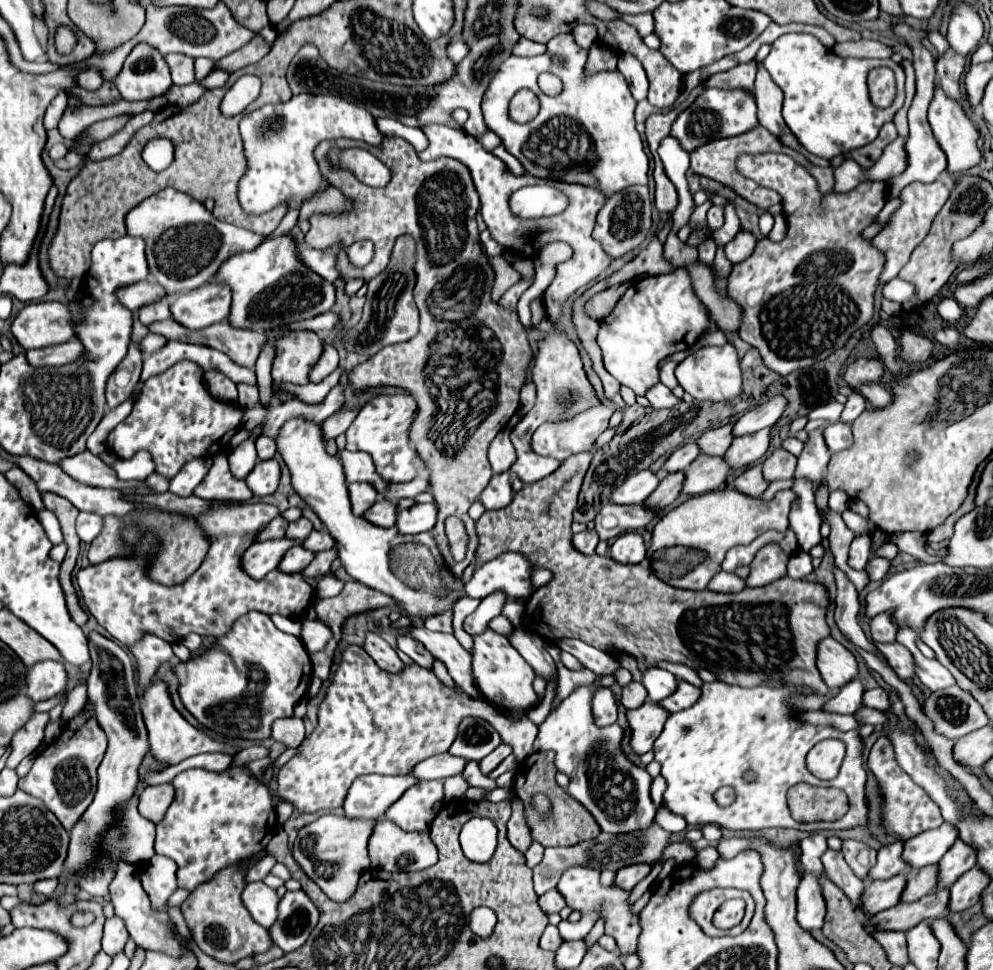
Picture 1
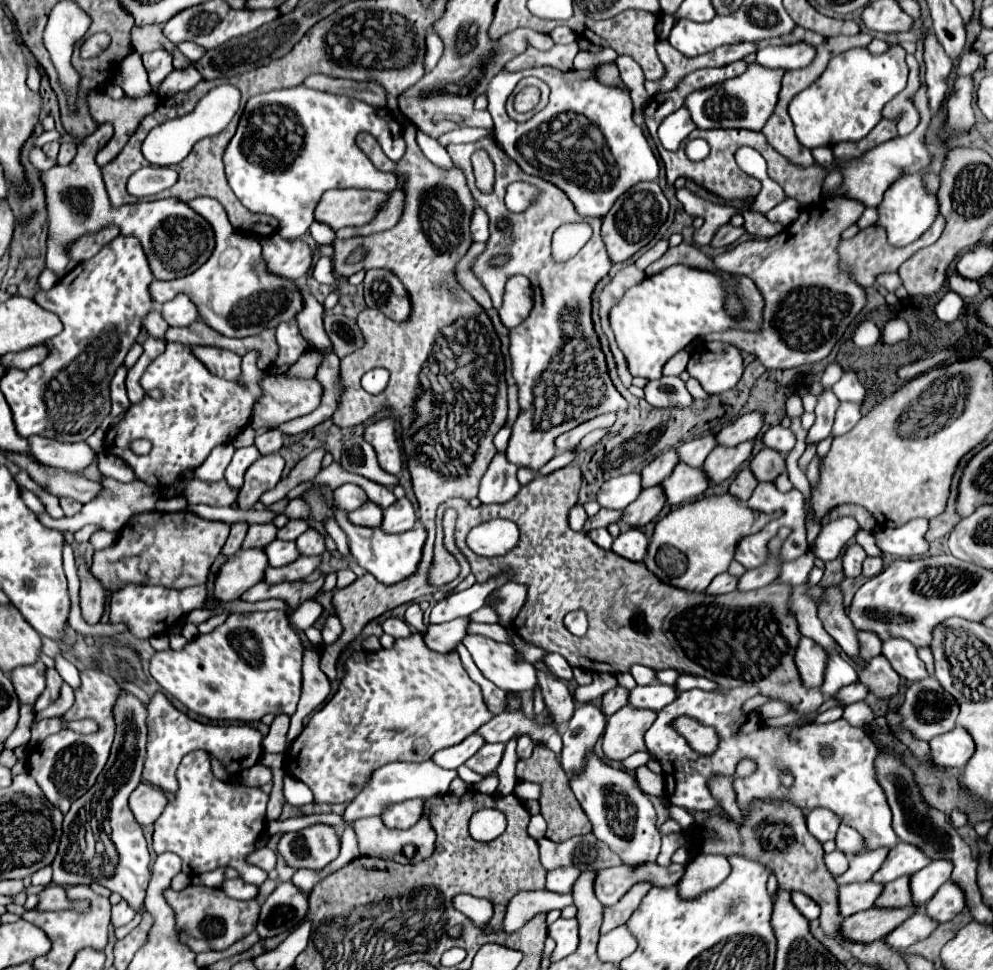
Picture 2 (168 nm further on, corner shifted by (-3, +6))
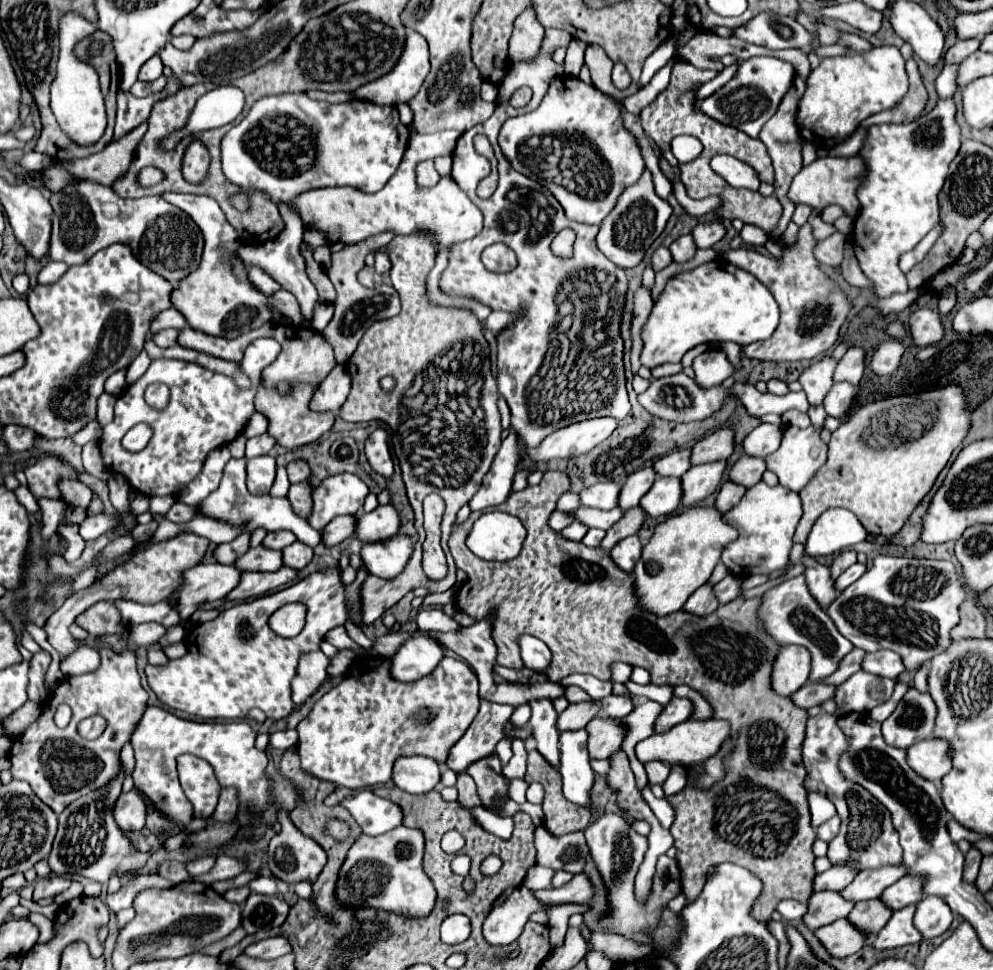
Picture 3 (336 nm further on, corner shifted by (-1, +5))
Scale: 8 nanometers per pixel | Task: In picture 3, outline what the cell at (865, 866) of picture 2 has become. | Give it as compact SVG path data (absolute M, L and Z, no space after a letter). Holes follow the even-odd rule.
M847 864L845 866L833 866L827 872L817 874L813 878L813 892L821 892L821 890L839 892L839 890L843 890L855 878L855 872L857 870L853 870Z

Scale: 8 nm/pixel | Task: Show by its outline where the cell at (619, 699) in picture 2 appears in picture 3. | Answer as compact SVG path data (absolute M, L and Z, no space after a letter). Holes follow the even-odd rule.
M579 702L579 704L569 704L557 718L557 728L559 732L565 730L579 730L585 728L587 722L591 722L599 714L599 702Z

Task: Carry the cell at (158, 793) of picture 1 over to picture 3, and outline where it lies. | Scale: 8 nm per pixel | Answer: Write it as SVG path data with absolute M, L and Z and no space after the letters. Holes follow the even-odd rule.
M131 790L127 794L121 794L115 802L115 824L123 832L139 832L145 826L145 802L139 796L139 792Z

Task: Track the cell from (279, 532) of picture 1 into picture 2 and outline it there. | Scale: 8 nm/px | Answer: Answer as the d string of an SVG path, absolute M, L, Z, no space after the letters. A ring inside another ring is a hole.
M263 523L263 525L251 525L249 531L247 531L247 537L243 541L243 547L249 549L249 547L265 547L269 545L271 541L277 539L277 527L275 523Z

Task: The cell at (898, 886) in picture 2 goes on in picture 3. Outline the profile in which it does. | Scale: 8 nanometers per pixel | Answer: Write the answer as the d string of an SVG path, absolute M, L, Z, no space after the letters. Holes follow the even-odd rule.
M877 898L855 904L851 914L847 916L847 920L865 936L875 936L887 924L889 918L891 918L891 910L883 906L883 902Z

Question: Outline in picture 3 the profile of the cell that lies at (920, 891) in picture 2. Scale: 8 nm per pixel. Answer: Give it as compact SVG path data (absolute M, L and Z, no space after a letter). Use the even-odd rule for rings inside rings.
M919 876L917 878L901 878L893 886L883 890L879 900L883 900L883 904L891 910L899 910L903 906L917 904L923 898L921 888L923 888L923 882L919 880Z

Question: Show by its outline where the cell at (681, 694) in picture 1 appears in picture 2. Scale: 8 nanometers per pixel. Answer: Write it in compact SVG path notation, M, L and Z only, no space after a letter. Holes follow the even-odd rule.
M653 683L645 687L635 687L629 697L629 705L637 709L653 709L659 711L665 705L673 703L679 697L679 691L675 685L663 685L663 683Z

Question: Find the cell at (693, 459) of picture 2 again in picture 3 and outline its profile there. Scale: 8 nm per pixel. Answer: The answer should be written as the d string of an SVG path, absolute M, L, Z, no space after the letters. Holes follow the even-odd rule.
M683 448L683 450L675 450L659 460L655 460L653 464L653 470L655 474L659 476L675 476L675 478L681 478L689 468L689 448Z

